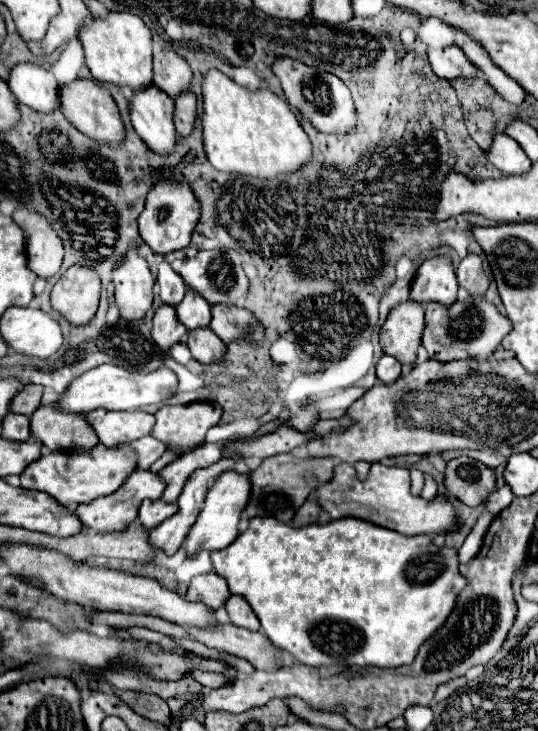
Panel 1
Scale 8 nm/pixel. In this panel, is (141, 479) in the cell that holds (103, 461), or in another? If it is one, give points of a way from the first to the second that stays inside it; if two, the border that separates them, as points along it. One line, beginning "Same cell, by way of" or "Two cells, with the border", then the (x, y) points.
Two cells, with the border (73, 510), (80, 504), (87, 504), (96, 500), (96, 498), (113, 494), (126, 481), (126, 478), (129, 478), (130, 474), (137, 469)

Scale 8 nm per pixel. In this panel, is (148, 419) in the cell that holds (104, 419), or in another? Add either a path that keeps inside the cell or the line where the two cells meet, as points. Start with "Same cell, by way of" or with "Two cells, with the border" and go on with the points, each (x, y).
Same cell, by way of (126, 427)

